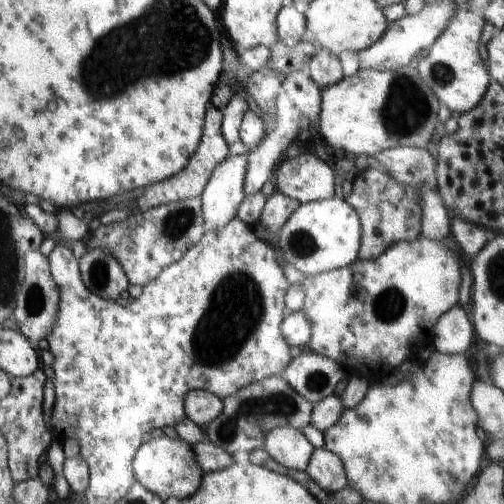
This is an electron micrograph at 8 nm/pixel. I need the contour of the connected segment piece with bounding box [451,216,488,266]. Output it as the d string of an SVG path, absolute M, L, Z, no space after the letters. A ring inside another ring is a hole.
M454 216L451 221L452 239L469 266L473 258L486 246L488 236L485 230L474 223L460 220Z

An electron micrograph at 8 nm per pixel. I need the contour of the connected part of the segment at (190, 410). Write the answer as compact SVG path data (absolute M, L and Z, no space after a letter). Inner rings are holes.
M190 390L184 399L185 413L198 426L208 426L223 409L223 399L208 391Z

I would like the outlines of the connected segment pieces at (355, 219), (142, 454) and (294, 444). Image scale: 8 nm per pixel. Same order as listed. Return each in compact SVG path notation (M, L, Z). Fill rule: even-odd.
M334 196L321 201L299 203L298 208L288 217L277 236L275 247L279 252L279 260L282 264L292 264L296 270L303 272L306 277L350 266L359 258L362 227L361 220L356 211L347 203L344 196Z
M163 435L153 438L137 450L133 460L133 473L137 483L143 484L163 501L170 497L185 499L194 496L204 476L192 446L179 437L172 438Z
M290 425L273 428L266 433L263 442L265 451L284 471L294 468L304 472L314 452L314 447L302 431Z

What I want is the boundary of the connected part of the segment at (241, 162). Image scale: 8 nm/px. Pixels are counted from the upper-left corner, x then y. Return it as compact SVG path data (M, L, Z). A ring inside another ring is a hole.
M231 155L216 165L201 194L203 227L221 229L237 215L245 199L243 184L248 155Z

